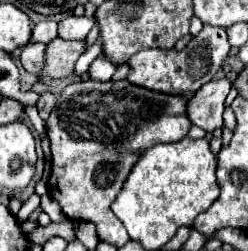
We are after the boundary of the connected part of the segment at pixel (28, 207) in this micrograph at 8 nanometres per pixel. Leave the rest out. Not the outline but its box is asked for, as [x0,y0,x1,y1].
[17,194,41,222]

